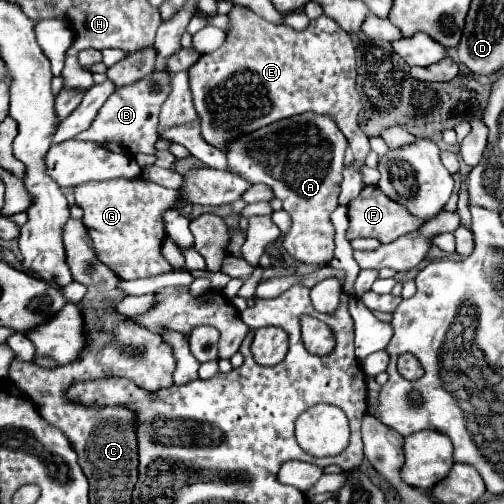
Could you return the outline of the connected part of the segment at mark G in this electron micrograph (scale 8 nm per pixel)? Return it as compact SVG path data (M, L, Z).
M146 177L112 179L100 183L84 183L74 187L76 205L84 211L84 225L94 245L96 257L108 265L120 279L152 277L174 271L160 255L162 239L166 237L162 213L176 203L176 191L160 187Z

